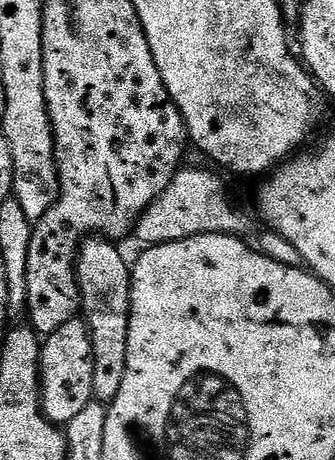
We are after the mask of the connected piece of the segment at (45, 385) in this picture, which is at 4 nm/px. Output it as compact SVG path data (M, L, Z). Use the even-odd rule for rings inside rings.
M77 316L58 332L47 335L40 347L40 407L53 424L67 424L94 401L94 352L88 325Z

